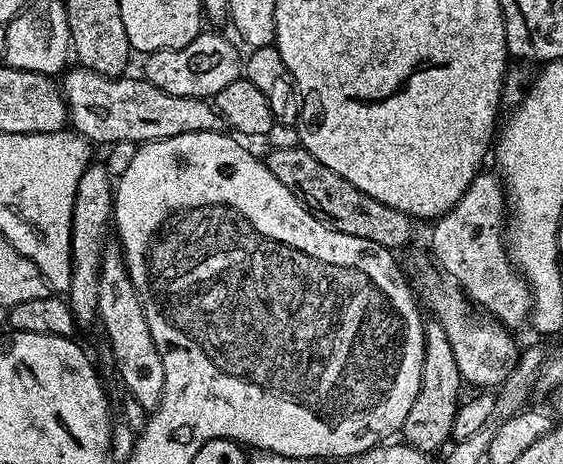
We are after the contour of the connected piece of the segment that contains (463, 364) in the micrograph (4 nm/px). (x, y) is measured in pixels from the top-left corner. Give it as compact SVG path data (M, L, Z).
M428 265L418 272L415 290L424 309L428 313L430 310L433 313L430 315L443 326L443 332L451 342L451 352L455 352L455 364L459 364L462 383L481 386L477 388L501 387L507 376L511 376L519 357L519 345L509 335L512 334L510 327L478 313L454 278L436 265Z

